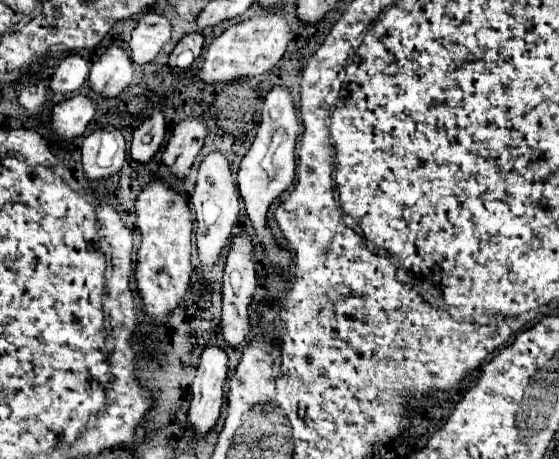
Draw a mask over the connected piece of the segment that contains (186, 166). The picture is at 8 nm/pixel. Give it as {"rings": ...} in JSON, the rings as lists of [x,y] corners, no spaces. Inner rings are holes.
{"rings":[[[200,115],[180,121],[174,127],[172,137],[162,151],[162,163],[170,167],[172,175],[180,179],[186,177],[206,137],[208,137],[208,123]]]}

